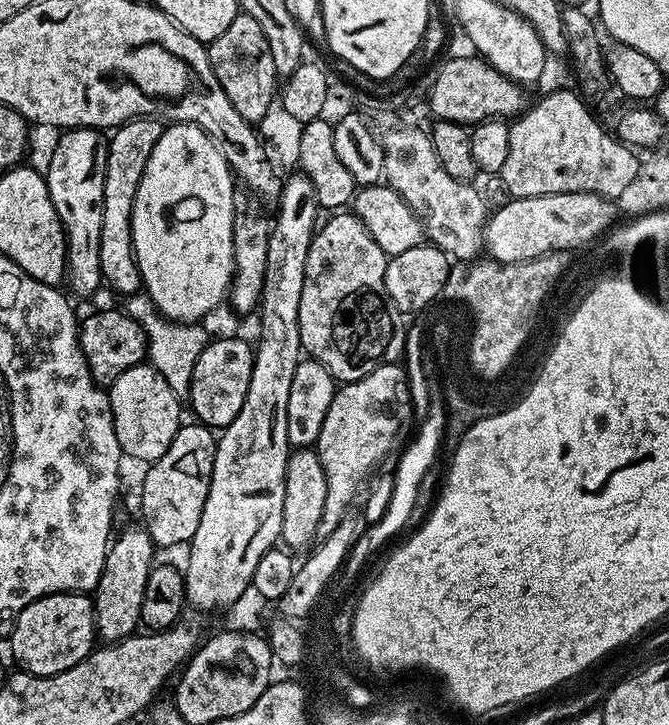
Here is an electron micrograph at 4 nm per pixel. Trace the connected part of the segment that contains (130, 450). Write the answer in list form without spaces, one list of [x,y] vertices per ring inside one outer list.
[[[148,362],[135,364],[107,389],[114,418],[114,434],[118,434],[118,446],[125,457],[151,462],[162,458],[170,450],[170,442],[182,427],[180,407],[182,401],[175,396],[170,383]]]

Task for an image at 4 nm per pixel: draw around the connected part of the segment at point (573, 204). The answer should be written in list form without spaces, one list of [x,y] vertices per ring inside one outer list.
[[[575,192],[550,194],[534,198],[505,199],[500,209],[493,211],[484,225],[484,247],[500,264],[519,266],[527,260],[536,260],[548,252],[577,250],[583,244],[599,241],[617,223],[618,208],[607,196]]]

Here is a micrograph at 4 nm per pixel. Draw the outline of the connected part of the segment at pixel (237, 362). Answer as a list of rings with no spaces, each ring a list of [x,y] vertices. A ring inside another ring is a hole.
[[[224,336],[221,340],[213,339],[198,357],[194,365],[193,380],[190,382],[189,401],[197,421],[208,425],[213,430],[222,430],[242,410],[246,390],[250,390],[252,357],[254,348],[251,343],[239,340],[236,336]]]

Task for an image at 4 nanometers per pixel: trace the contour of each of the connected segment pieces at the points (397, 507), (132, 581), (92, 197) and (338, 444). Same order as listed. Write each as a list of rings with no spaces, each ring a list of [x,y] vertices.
[[[433,406],[429,408],[427,416],[423,417],[423,420],[417,425],[411,440],[399,453],[399,456],[401,456],[396,468],[394,467],[392,472],[395,478],[394,492],[390,496],[390,503],[386,513],[379,519],[378,523],[367,527],[365,534],[358,539],[348,557],[346,557],[342,566],[342,569],[346,571],[344,584],[348,584],[354,574],[362,576],[365,571],[364,564],[369,560],[373,552],[380,549],[388,540],[392,539],[407,524],[412,516],[412,512],[415,513],[422,478],[424,478],[427,472],[433,469],[434,465],[432,464],[436,460],[438,450],[441,451],[442,448],[445,425],[441,423],[441,416],[441,411],[437,407]]]
[[[143,527],[128,528],[108,545],[106,566],[94,593],[96,634],[101,641],[115,642],[133,635],[141,627],[142,598],[146,594],[146,578],[154,566],[154,545],[150,534]]]
[[[70,128],[61,131],[59,136],[60,141],[53,146],[48,160],[46,179],[50,202],[58,210],[64,237],[68,239],[66,284],[72,287],[73,297],[92,296],[102,288],[98,254],[102,251],[102,186],[106,178],[108,142],[94,128]]]
[[[399,363],[383,364],[378,366],[378,370],[370,370],[370,374],[341,383],[337,387],[334,402],[330,402],[330,410],[326,410],[326,422],[322,422],[322,430],[314,445],[315,452],[320,455],[322,470],[326,470],[326,506],[322,506],[322,522],[318,522],[317,537],[323,538],[333,533],[338,522],[341,522],[342,516],[353,507],[355,500],[352,499],[356,495],[357,497],[361,495],[366,481],[381,467],[379,464],[387,458],[388,452],[395,453],[396,444],[403,445],[409,439],[413,428],[414,413],[408,374]]]

